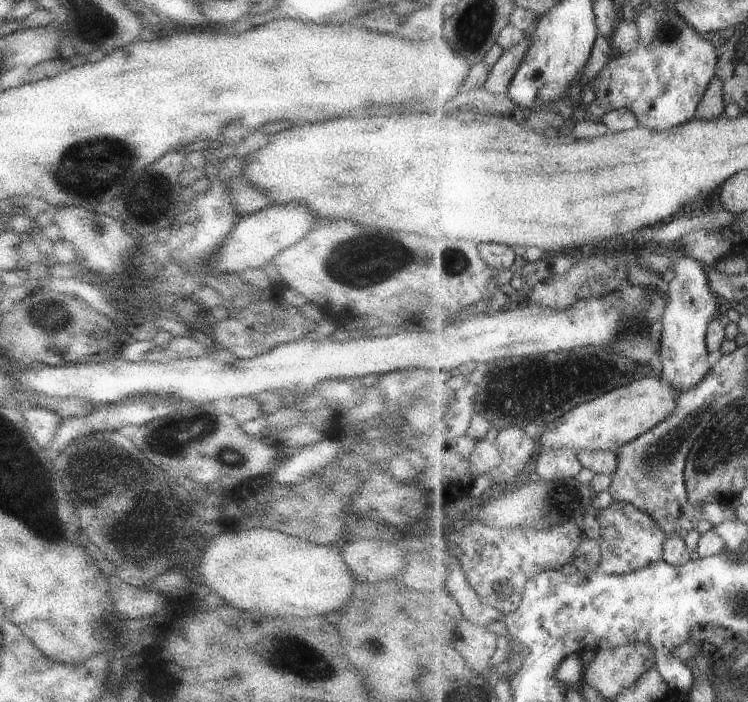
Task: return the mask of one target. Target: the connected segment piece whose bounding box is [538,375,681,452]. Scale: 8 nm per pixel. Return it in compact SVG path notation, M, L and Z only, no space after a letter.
M659 375L645 376L627 386L621 386L593 402L583 403L565 416L557 418L538 439L542 451L553 448L616 452L658 426L677 406L681 392L663 382Z

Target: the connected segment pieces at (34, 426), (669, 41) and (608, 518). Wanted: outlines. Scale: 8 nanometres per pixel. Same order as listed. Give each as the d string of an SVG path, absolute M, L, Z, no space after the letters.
M25 406L25 412L22 410L22 416L27 430L31 432L31 436L39 442L39 446L49 446L59 430L61 418L41 406Z
M646 4L635 8L635 24L639 32L639 44L633 52L621 54L621 56L610 55L607 64L587 86L595 92L595 99L590 103L587 117L593 120L601 120L607 112L619 108L631 110L639 125L645 126L647 130L669 130L679 124L685 124L693 120L697 113L703 96L707 94L711 80L718 74L718 56L720 49L708 40L701 38L699 33L681 14L673 12L661 12L648 8Z
M612 501L605 510L590 508L579 521L584 537L595 539L600 546L601 560L597 571L607 575L623 575L662 561L666 533L663 528L629 502Z

